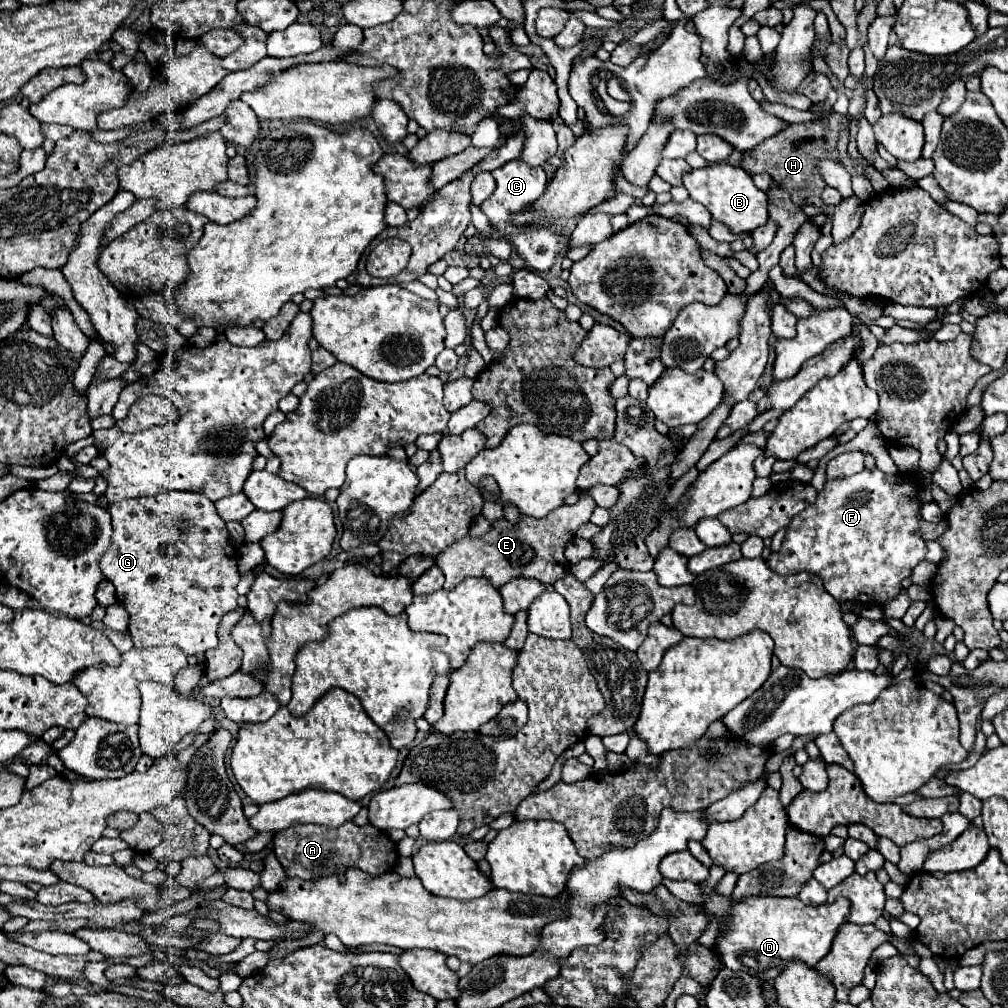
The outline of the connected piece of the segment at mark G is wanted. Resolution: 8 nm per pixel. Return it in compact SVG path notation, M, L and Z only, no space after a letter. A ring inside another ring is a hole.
M168 491L164 495L158 497L140 497L140 499L124 499L120 503L112 503L108 507L108 513L112 515L112 527L114 527L114 535L112 535L112 545L110 549L104 553L104 557L100 559L100 569L104 573L104 577L108 581L114 583L116 587L116 597L118 601L126 607L128 615L130 615L130 625L128 625L128 633L132 635L134 647L138 649L146 649L146 647L160 647L160 645L178 645L186 655L198 655L204 653L208 649L214 649L218 645L218 623L222 619L222 615L226 615L228 611L232 611L234 607L238 607L236 599L238 599L238 591L236 585L240 581L240 573L238 573L238 553L236 549L230 545L228 541L228 531L226 531L226 523L222 521L222 517L216 513L214 503L204 497L202 493L192 493L192 491Z

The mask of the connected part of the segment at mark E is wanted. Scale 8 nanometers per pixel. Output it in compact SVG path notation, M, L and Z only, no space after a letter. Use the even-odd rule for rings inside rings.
M580 491L580 503L560 505L544 519L522 517L516 525L502 519L480 539L466 535L464 539L446 547L446 551L436 557L436 565L446 577L444 589L454 589L466 577L486 577L496 589L516 577L536 579L542 585L554 585L554 581L566 577L566 573L570 571L570 563L564 557L564 549L574 537L576 529L590 521L590 513L594 511L594 507L594 499L588 493Z

